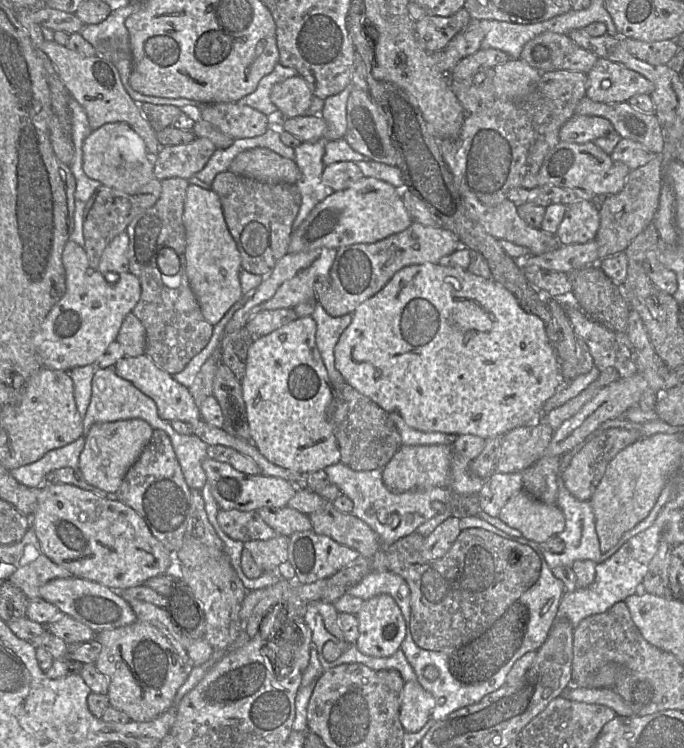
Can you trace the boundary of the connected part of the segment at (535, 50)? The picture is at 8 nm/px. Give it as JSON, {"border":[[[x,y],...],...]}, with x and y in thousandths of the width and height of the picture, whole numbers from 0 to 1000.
{"border":[[[795,43],[766,60],[760,79],[792,98],[819,94],[826,76],[844,63],[832,47]]]}

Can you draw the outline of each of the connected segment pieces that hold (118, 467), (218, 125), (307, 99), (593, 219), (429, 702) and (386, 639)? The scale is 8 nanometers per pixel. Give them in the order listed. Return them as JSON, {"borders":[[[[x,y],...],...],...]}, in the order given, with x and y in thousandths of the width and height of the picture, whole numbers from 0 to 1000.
{"borders":[[[[203,559],[135,568],[124,580],[124,595],[115,611],[115,627],[124,642],[155,658],[170,658],[189,626],[218,592],[224,575],[216,564]]],[[[346,136],[300,139],[292,144],[294,159],[339,186],[368,184],[392,172],[392,156],[383,150]]],[[[439,100],[404,111],[395,123],[398,138],[418,159],[450,154],[458,128],[450,111]]],[[[852,267],[827,274],[811,311],[819,328],[854,326],[871,318],[877,301],[873,271]]],[[[610,909],[592,912],[586,925],[583,963],[594,979],[610,979],[627,963],[636,934]]],[[[569,794],[532,802],[520,821],[523,829],[522,868],[538,877],[567,878],[592,853],[592,830],[586,816]]]]}

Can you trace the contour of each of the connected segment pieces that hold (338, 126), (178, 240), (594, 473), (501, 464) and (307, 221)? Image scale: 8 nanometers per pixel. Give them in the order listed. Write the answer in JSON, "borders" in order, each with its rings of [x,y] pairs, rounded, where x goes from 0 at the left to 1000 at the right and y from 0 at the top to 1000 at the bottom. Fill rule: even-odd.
{"borders":[[[[512,111],[497,124],[475,132],[469,155],[478,163],[474,184],[491,187],[501,184],[507,174],[507,135],[518,115]]],[[[263,237],[237,241],[235,261],[230,270],[222,277],[202,286],[184,307],[189,317],[189,364],[197,368],[206,380],[206,397],[193,417],[206,429],[213,443],[212,473],[216,475],[234,493],[249,501],[265,497],[276,483],[301,463],[311,439],[311,434],[298,425],[272,366],[272,314],[268,299],[268,282],[275,247],[275,241]],[[240,330],[253,333],[262,345],[260,352],[265,377],[260,384],[244,384],[238,377],[237,369],[246,368],[237,365],[231,357],[230,342],[232,336]]],[[[890,572],[880,576],[874,583],[863,590],[852,590],[844,596],[851,594],[848,603],[836,612],[832,622],[820,631],[820,640],[823,642],[827,654],[848,670],[863,670],[871,651],[877,646],[887,622],[890,618],[911,600],[928,592],[937,586],[937,580],[930,574],[909,574],[909,572]]],[[[794,563],[749,574],[735,582],[725,616],[731,632],[763,631],[795,608],[810,575]]],[[[531,235],[510,250],[487,255],[459,275],[440,299],[427,309],[420,337],[488,332],[520,325],[544,325],[589,309],[602,299],[585,255],[575,247]]]]}

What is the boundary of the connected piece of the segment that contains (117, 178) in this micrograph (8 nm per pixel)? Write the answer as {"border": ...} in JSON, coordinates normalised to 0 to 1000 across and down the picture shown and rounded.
{"border":[[[159,164],[133,175],[121,194],[121,227],[149,247],[197,259],[225,237],[225,213],[209,186],[184,164]]]}

